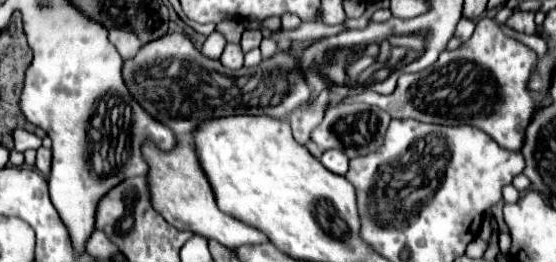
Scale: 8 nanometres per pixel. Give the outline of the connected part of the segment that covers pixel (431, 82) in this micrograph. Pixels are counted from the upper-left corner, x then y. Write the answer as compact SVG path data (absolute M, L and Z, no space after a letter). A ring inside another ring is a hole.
M483 17L469 41L455 51L443 51L435 65L413 75L401 75L391 95L365 91L345 97L343 103L369 103L385 109L393 119L417 119L437 125L473 125L489 133L505 149L517 151L523 145L525 129L531 123L537 95L527 91L527 81L535 65L535 51L501 33L499 25Z

